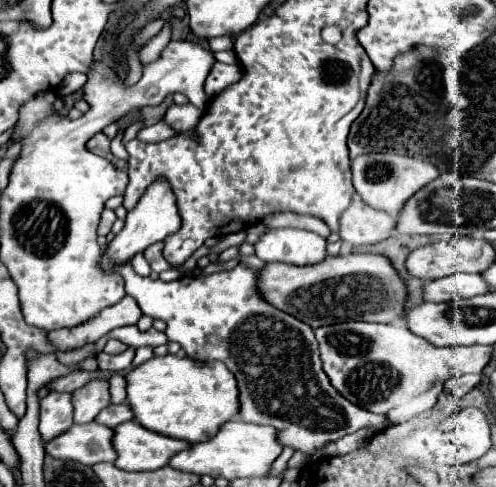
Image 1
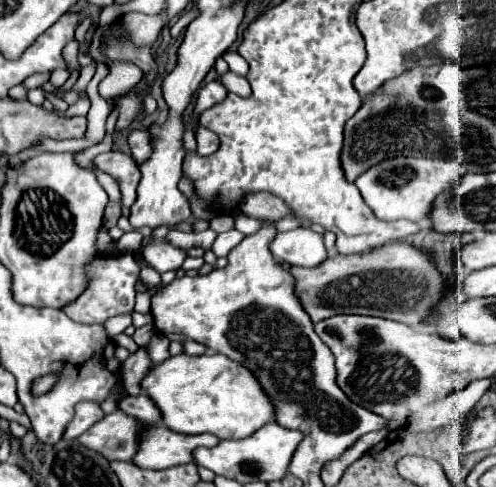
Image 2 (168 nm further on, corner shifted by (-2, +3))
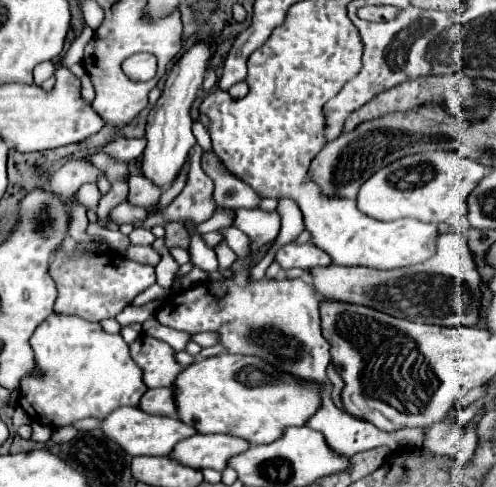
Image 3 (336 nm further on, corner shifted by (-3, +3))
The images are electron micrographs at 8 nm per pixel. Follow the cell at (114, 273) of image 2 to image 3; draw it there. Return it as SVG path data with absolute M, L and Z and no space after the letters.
M60 247L50 263L50 277L56 281L58 299L54 311L66 315L78 315L86 321L114 319L136 295L154 285L154 267L126 259L116 251L88 253L70 247Z

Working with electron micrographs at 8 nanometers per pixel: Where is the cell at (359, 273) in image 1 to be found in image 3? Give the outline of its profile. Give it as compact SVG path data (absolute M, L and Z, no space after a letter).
M442 233L436 241L436 253L410 267L398 269L372 269L372 267L314 267L308 271L314 289L322 299L354 303L378 309L392 317L402 317L414 323L430 323L442 327L476 325L480 309L480 275L468 243L460 233Z

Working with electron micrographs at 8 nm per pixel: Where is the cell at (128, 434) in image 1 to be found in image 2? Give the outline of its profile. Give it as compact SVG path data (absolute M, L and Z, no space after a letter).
M151 425L141 437L141 449L133 459L135 465L145 469L169 469L193 461L197 447L219 445L215 435L183 435L167 429L165 425Z

